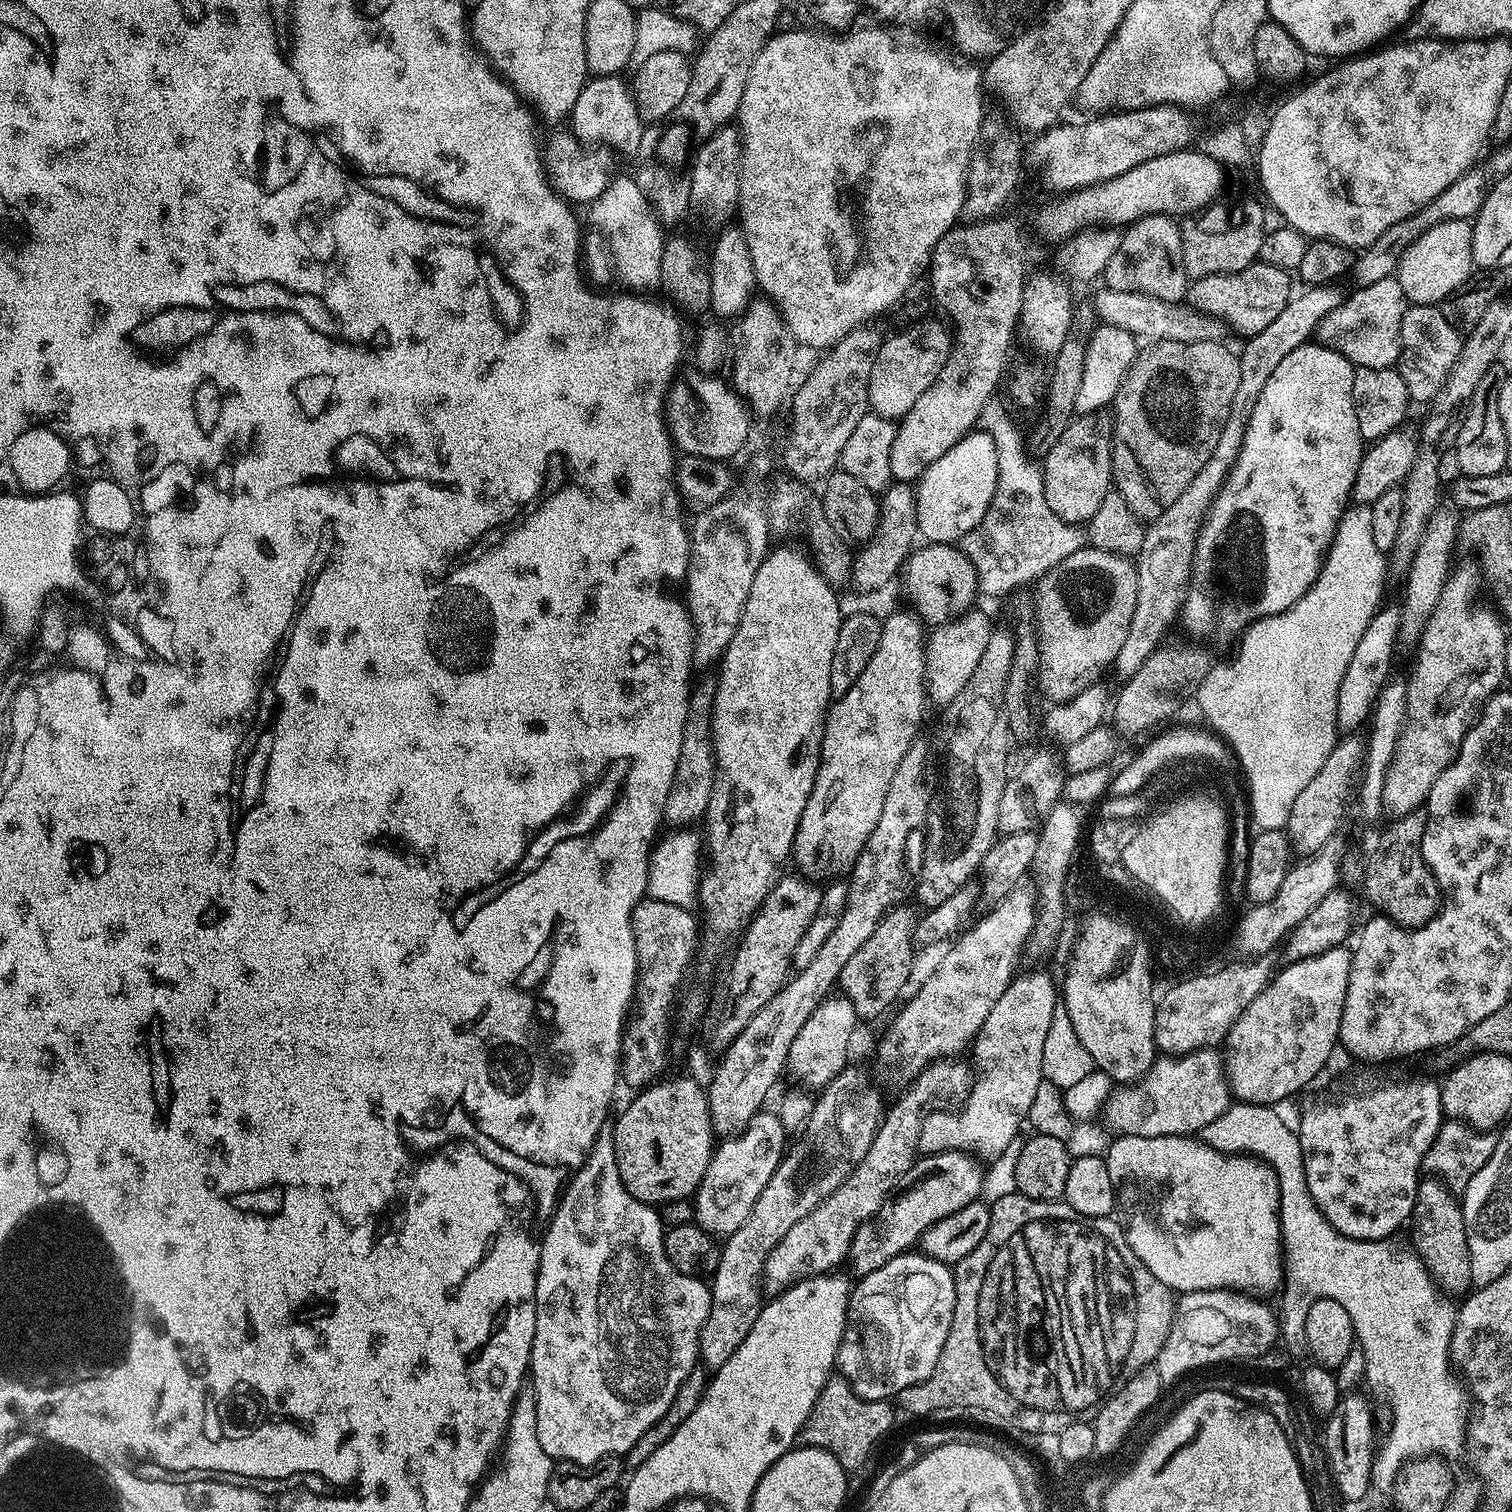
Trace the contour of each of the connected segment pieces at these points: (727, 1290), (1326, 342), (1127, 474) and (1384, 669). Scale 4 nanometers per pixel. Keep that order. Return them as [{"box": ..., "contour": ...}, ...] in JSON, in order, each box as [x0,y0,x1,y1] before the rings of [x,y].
[{"box":[698,1066,886,1370],"contour":[[[849,1066],[838,1073],[819,1093],[814,1110],[808,1119],[808,1125],[800,1138],[802,1140],[785,1151],[770,1182],[766,1182],[766,1190],[758,1194],[758,1202],[754,1202],[754,1210],[750,1210],[750,1218],[746,1218],[746,1222],[742,1222],[742,1226],[738,1226],[738,1230],[734,1230],[734,1234],[723,1241],[720,1261],[710,1277],[712,1305],[700,1335],[698,1360],[701,1365],[705,1364],[709,1370],[726,1366],[734,1350],[738,1350],[738,1346],[746,1342],[746,1334],[750,1334],[750,1326],[754,1326],[762,1307],[762,1299],[760,1300],[762,1277],[766,1258],[770,1258],[770,1250],[774,1250],[774,1246],[782,1242],[782,1238],[789,1232],[790,1226],[794,1226],[794,1222],[802,1222],[802,1218],[806,1218],[806,1214],[810,1214],[814,1206],[818,1206],[830,1193],[838,1190],[838,1186],[842,1186],[842,1182],[852,1172],[855,1164],[862,1162],[862,1158],[866,1158],[866,1150],[870,1150],[870,1142],[874,1142],[874,1134],[880,1129],[880,1121],[885,1111],[886,1104],[880,1101],[879,1090],[871,1088],[868,1085],[867,1074],[859,1072],[855,1066]]]},{"box":[1315,276,1406,370],"contour":[[[1396,276],[1382,278],[1374,286],[1356,288],[1316,327],[1315,343],[1342,354],[1356,368],[1382,370],[1393,367],[1400,356],[1400,331],[1406,299]]]},{"box":[1110,339,1239,522],"contour":[[[1219,339],[1203,340],[1202,342],[1170,342],[1169,340],[1158,340],[1141,347],[1137,351],[1134,362],[1130,370],[1126,370],[1126,376],[1122,378],[1122,384],[1118,386],[1116,397],[1112,399],[1110,405],[1110,415],[1112,422],[1112,482],[1115,491],[1126,498],[1126,506],[1134,510],[1134,514],[1145,522],[1151,522],[1158,519],[1164,510],[1169,509],[1171,505],[1186,490],[1190,482],[1193,482],[1194,476],[1202,470],[1202,466],[1210,461],[1210,456],[1218,444],[1218,438],[1221,437],[1222,428],[1226,423],[1226,418],[1230,415],[1230,408],[1233,405],[1234,394],[1237,393],[1239,382],[1239,355],[1233,353],[1226,345],[1220,344]]]},{"box":[1334,606,1399,733],"contour":[[[1384,606],[1372,615],[1366,630],[1362,630],[1362,638],[1358,638],[1358,646],[1354,646],[1350,666],[1346,666],[1346,674],[1342,674],[1342,686],[1338,686],[1338,710],[1334,724],[1341,733],[1359,733],[1359,728],[1363,729],[1369,723],[1372,710],[1378,702],[1378,694],[1382,694],[1385,684],[1393,675],[1392,658],[1398,653],[1399,620],[1399,607]]]}]

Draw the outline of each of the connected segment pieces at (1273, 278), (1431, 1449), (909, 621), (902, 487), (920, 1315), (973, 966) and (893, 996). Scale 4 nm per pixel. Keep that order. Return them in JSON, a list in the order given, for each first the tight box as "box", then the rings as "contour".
[{"box":[1186,262,1294,338],"contour":[[[1257,262],[1246,266],[1246,270],[1241,272],[1210,274],[1201,280],[1192,280],[1186,303],[1195,312],[1221,321],[1227,327],[1229,324],[1241,338],[1249,338],[1266,329],[1286,308],[1294,295],[1292,278],[1289,272],[1278,266]]]},{"box":[1202,1103,1470,1486],"contour":[[[1231,1103],[1220,1118],[1204,1128],[1202,1138],[1219,1152],[1255,1155],[1276,1169],[1280,1186],[1280,1235],[1284,1261],[1279,1293],[1280,1308],[1278,1307],[1279,1339],[1288,1342],[1286,1340],[1299,1341],[1303,1337],[1306,1314],[1313,1300],[1330,1298],[1338,1302],[1338,1306],[1344,1307],[1346,1314],[1350,1314],[1356,1344],[1365,1355],[1367,1383],[1384,1388],[1388,1404],[1392,1407],[1392,1429],[1385,1440],[1383,1437],[1376,1453],[1376,1461],[1372,1463],[1373,1485],[1388,1486],[1411,1458],[1452,1452],[1459,1444],[1461,1447],[1465,1443],[1470,1404],[1466,1399],[1465,1389],[1454,1377],[1448,1359],[1450,1338],[1456,1325],[1454,1308],[1453,1305],[1440,1301],[1441,1293],[1433,1284],[1419,1256],[1407,1247],[1404,1249],[1402,1245],[1395,1244],[1395,1239],[1355,1240],[1330,1226],[1328,1219],[1318,1210],[1314,1198],[1310,1198],[1299,1133],[1293,1127],[1291,1129],[1276,1111],[1275,1107],[1267,1104]]]},{"box":[790,610,926,882],"contour":[[[908,610],[896,612],[893,616],[885,615],[878,650],[874,650],[866,670],[862,670],[858,682],[854,682],[854,686],[850,686],[850,690],[846,690],[846,694],[842,694],[829,707],[828,715],[824,718],[820,769],[816,772],[806,810],[802,810],[790,857],[791,863],[796,863],[795,871],[805,880],[832,882],[851,873],[858,854],[862,854],[862,846],[866,846],[866,838],[870,838],[874,826],[878,826],[878,818],[882,815],[882,802],[886,802],[886,790],[890,790],[894,770],[898,770],[898,762],[902,762],[906,750],[910,750],[912,741],[917,739],[919,732],[916,731],[919,730],[920,719],[924,716],[925,643],[926,628],[919,616]]]},{"box":[851,483,918,592],"contour":[[[889,483],[879,497],[880,517],[876,529],[863,546],[855,549],[852,557],[851,587],[860,592],[876,592],[892,579],[897,579],[909,553],[918,540],[916,531],[916,490],[911,483]]]},{"box":[836,1250,956,1400],"contour":[[[909,1250],[904,1255],[886,1262],[882,1270],[874,1270],[874,1274],[866,1274],[855,1281],[850,1295],[854,1298],[862,1296],[894,1296],[894,1308],[900,1308],[908,1318],[906,1324],[896,1324],[902,1332],[902,1356],[900,1364],[894,1364],[894,1370],[888,1372],[886,1378],[878,1374],[872,1376],[870,1364],[856,1364],[860,1360],[860,1348],[848,1344],[842,1338],[840,1349],[836,1355],[836,1368],[839,1375],[850,1382],[850,1386],[864,1400],[888,1400],[899,1397],[906,1386],[921,1384],[938,1366],[938,1358],[942,1354],[942,1346],[946,1346],[946,1338],[950,1334],[950,1322],[954,1318],[954,1302],[956,1301],[956,1278],[953,1269],[934,1258],[917,1254]]]},{"box":[876,887,1036,1082],"contour":[[[1027,887],[1015,888],[1013,892],[1006,894],[1006,898],[991,905],[985,911],[988,913],[972,929],[969,927],[961,931],[955,941],[957,944],[937,962],[936,969],[921,982],[920,989],[908,1001],[903,1001],[904,1009],[893,1018],[892,1025],[885,1030],[884,1037],[876,1048],[876,1060],[882,1067],[893,1068],[900,1072],[904,1082],[911,1082],[929,1064],[945,1058],[959,1057],[959,1052],[971,1045],[979,1028],[989,1017],[990,1010],[1017,975],[1016,962],[1020,958],[1020,952],[1022,956],[1022,949],[1032,934],[1032,926],[1036,921],[1036,898],[1033,889]]]},{"box":[838,907,918,1021],"contour":[[[904,907],[891,908],[882,922],[878,922],[878,930],[866,938],[866,943],[846,961],[842,969],[838,981],[839,991],[845,1000],[852,1003],[861,1021],[878,1019],[896,999],[899,1001],[900,991],[907,986],[912,976],[912,932],[915,930],[918,912]]]}]

